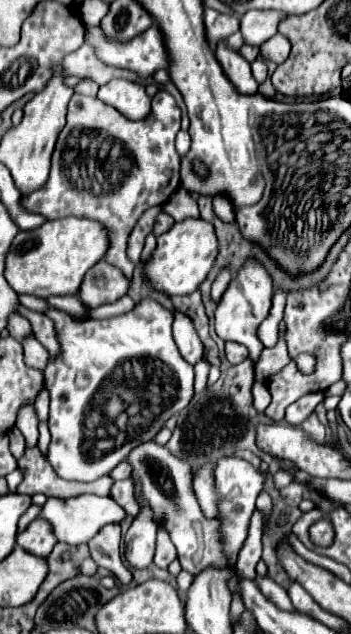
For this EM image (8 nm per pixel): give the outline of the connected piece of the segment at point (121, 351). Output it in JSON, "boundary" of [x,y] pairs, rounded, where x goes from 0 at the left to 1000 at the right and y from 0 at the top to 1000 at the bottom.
{"boundary":[[[416,468],[376,491],[313,503],[217,503],[171,487],[125,494],[148,503],[171,557],[125,582],[125,607],[142,620],[137,677],[148,686],[137,727],[188,759],[274,759],[308,749],[393,699],[427,696],[467,667],[519,648],[553,623],[553,579],[530,573],[490,535],[496,494]]]}

